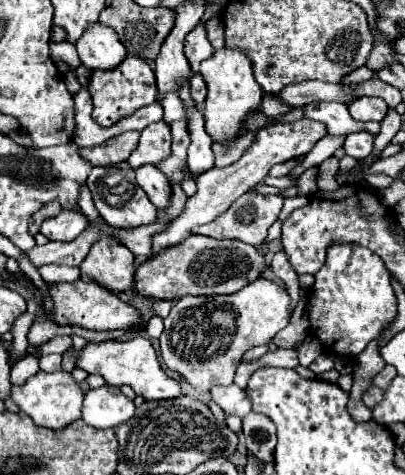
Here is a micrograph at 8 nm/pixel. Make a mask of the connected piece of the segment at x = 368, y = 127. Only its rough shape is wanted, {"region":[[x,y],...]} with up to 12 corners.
{"region":[[311,102],[309,120],[327,124],[333,136],[355,130],[379,134],[379,122],[355,122],[345,104]]}

